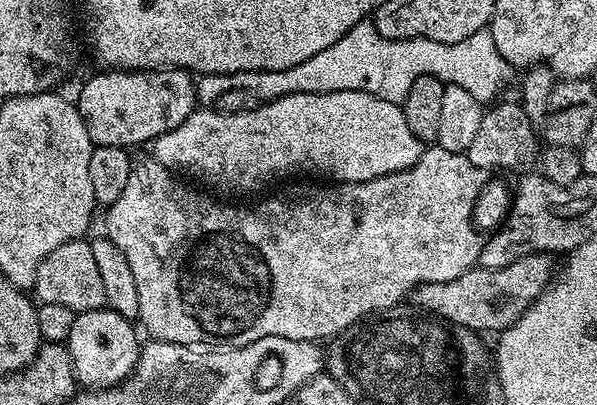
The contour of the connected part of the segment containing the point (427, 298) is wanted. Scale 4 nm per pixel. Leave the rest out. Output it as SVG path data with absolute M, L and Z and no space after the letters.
M548 253L527 255L502 269L490 269L479 265L471 271L454 277L454 281L421 283L412 292L410 299L422 311L442 317L454 325L462 325L477 333L505 331L510 325L530 309L532 302L544 292L544 288L554 278L553 256Z

